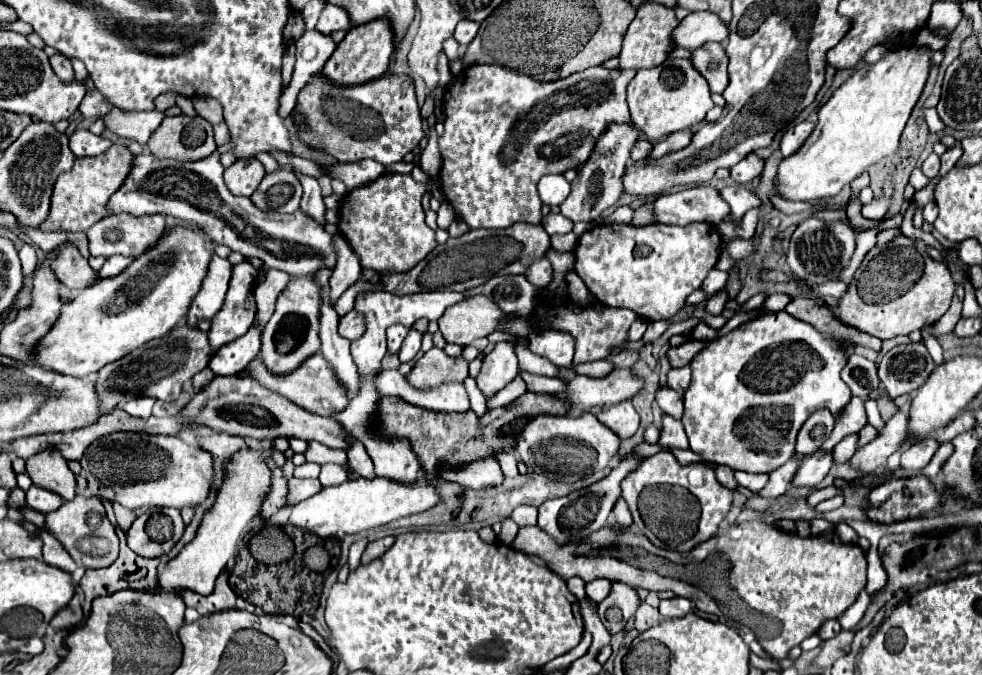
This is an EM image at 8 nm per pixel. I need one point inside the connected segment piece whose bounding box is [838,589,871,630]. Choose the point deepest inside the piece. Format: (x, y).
(849, 619)

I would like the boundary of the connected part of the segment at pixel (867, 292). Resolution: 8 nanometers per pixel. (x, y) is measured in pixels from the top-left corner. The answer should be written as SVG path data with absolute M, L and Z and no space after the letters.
M897 237L893 243L873 247L867 253L849 283L847 295L841 297L839 307L833 311L847 325L889 339L935 323L949 309L953 293L955 283L947 265L931 259L925 249L907 237Z

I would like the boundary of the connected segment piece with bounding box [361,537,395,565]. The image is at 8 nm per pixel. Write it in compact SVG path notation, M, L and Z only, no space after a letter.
M383 537L383 539L377 539L377 541L371 541L369 545L367 545L367 549L365 549L365 553L363 553L363 559L361 559L361 563L363 565L367 565L367 563L371 563L371 561L375 561L375 559L379 559L391 545L395 543L395 537Z

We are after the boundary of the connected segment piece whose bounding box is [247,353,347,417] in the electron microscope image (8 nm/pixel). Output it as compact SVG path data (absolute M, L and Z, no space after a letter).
M315 353L311 357L307 357L301 367L297 367L295 371L291 371L291 375L271 375L271 371L267 371L263 367L263 361L259 357L255 357L249 367L247 367L249 375L255 377L255 381L259 381L263 387L279 393L279 395L285 395L289 401L293 401L295 405L315 413L315 415L323 415L323 417L329 417L331 413L335 411L341 411L347 407L347 397L345 397L345 389L341 387L341 383L335 379L329 363L323 359L323 355Z

